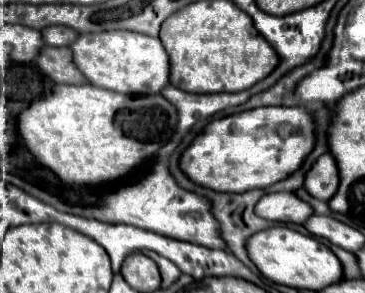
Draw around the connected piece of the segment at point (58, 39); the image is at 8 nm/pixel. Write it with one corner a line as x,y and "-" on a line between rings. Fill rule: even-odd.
51,26
51,28
43,28
41,36
47,46
67,46
77,38
77,32
65,26

